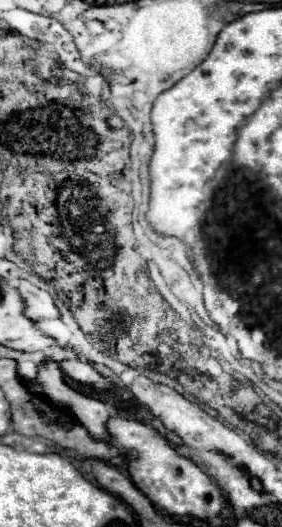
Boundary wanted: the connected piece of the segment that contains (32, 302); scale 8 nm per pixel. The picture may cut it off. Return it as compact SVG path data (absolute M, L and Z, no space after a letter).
M19 280L17 290L21 292L21 298L25 300L25 314L27 314L29 318L33 318L33 316L57 318L57 316L59 316L55 304L53 304L53 298L51 298L45 290L33 286L33 284L27 282L27 280Z

